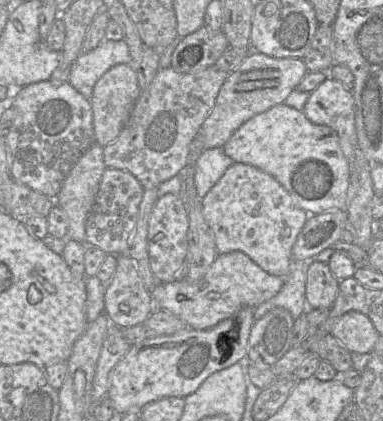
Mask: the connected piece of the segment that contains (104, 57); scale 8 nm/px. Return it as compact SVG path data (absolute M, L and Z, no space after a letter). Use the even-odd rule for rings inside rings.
M105 39L95 49L81 52L71 67L68 82L90 101L98 79L117 64L132 64L125 40Z

